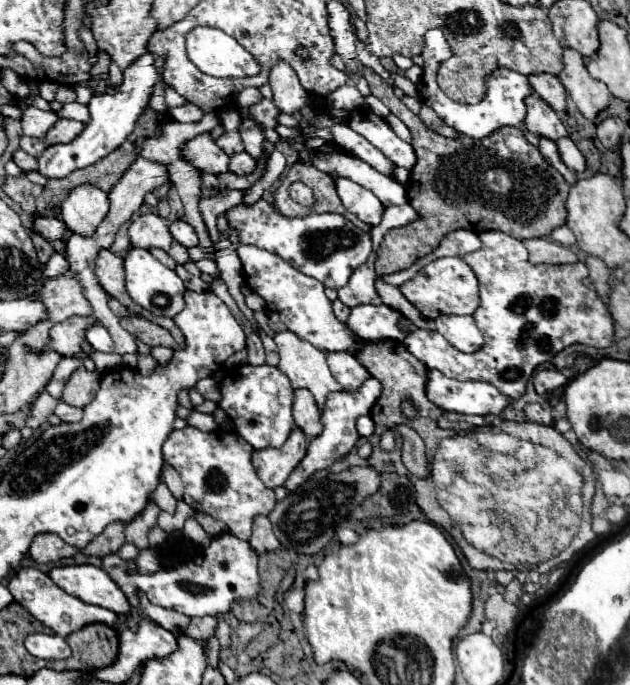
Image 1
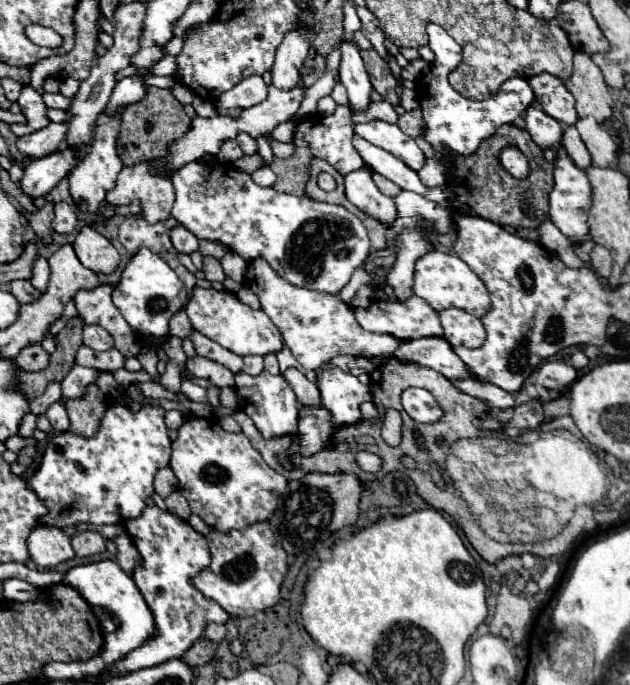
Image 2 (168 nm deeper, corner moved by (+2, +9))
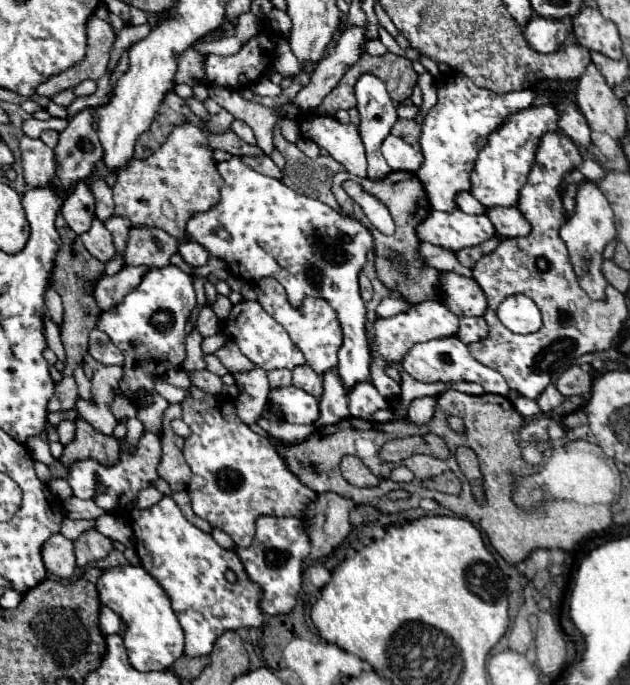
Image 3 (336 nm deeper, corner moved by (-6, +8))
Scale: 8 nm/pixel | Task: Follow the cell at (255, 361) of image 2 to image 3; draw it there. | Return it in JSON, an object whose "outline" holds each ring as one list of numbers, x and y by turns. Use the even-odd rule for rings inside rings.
{"outline":[[253,368,247,374,235,374,237,384,243,388,241,396,235,400,235,406,239,410,239,416,243,422,257,424,261,418,261,412,267,404,269,396,269,382,267,382,267,372,261,368]]}

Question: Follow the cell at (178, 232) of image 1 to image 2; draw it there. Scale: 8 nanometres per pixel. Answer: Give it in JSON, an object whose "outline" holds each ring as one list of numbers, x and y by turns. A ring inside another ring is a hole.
{"outline":[[175,225,171,229,171,243,181,253,197,251,197,237,189,229,185,229,183,225]]}

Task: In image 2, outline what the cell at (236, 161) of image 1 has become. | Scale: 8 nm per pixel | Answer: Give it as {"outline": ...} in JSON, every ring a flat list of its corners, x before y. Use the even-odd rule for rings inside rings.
{"outline":[[239,133,237,143,239,143,239,147,243,149,245,155,253,155,253,153,257,151,257,143,255,143,255,139,253,139,253,137,247,137,247,133]]}

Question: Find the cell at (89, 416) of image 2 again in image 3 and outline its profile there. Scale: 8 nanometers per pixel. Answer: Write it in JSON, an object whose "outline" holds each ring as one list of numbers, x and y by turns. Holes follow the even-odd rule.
{"outline":[[83,418,75,420,75,424,77,438,65,446,65,452,59,458,65,468,71,468,81,460,95,460,103,466,115,466,119,462,119,444,115,436,107,438,99,434,89,422,83,422]]}

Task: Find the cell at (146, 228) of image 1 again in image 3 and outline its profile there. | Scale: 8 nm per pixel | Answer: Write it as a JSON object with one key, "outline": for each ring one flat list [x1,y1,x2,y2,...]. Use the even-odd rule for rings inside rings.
{"outline":[[131,228,129,244,125,250,127,266,151,266,163,268,169,264,169,258,177,252,177,240,163,230,153,228]]}

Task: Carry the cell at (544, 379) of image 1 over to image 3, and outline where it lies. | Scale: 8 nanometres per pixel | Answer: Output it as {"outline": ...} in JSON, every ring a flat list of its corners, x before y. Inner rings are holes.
{"outline":[[571,366,557,378,555,386,563,396,585,396,591,392,591,384,593,384,591,374,587,374,579,366]]}

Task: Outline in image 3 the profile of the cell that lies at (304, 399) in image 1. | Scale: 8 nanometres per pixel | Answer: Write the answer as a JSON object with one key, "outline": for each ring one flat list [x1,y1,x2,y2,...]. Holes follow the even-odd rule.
{"outline":[[297,366,293,370,293,386,301,388,309,394,315,394,317,398,323,394,323,378,311,368,311,366]]}

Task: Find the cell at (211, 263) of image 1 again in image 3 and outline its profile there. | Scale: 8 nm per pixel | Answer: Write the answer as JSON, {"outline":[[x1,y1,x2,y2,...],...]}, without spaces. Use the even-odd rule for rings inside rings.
{"outline":[[283,368,283,370,273,370,273,372,267,372,267,378,269,378,269,384,271,384,271,390,277,390,277,388,283,388,283,386,291,386,291,370]]}

